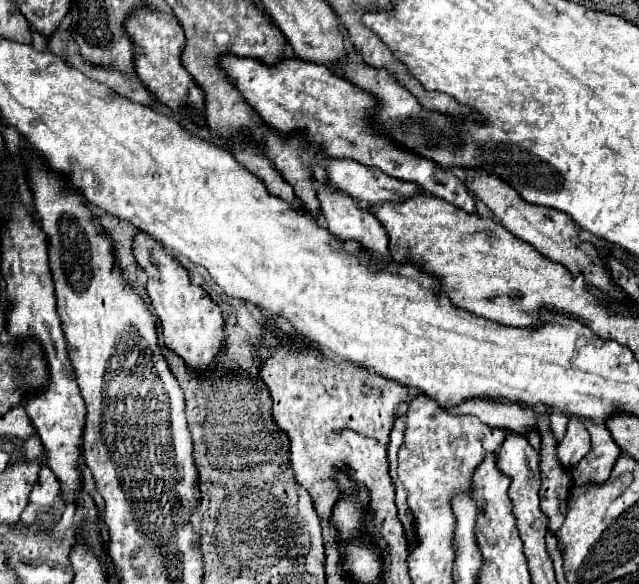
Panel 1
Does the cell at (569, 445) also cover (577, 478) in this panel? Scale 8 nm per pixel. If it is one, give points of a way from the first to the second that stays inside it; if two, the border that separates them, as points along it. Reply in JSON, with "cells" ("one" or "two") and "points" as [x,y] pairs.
{"cells":"two","points":[[571,469],[584,459],[584,456],[588,454],[591,448],[591,438],[586,425],[583,423],[584,420]]}

